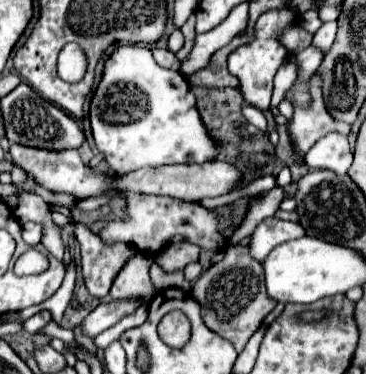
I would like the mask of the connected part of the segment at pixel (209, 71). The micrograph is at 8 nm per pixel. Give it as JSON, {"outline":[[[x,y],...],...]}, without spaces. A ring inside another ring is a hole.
{"outline":[[[242,35],[236,37],[236,39],[234,39],[230,45],[226,45],[224,49],[220,49],[220,51],[212,57],[212,61],[210,61],[202,71],[194,73],[188,81],[190,81],[192,85],[204,87],[204,89],[236,87],[238,81],[228,73],[228,69],[226,69],[226,57],[228,57],[234,49],[238,49],[238,45],[242,47]]]}

